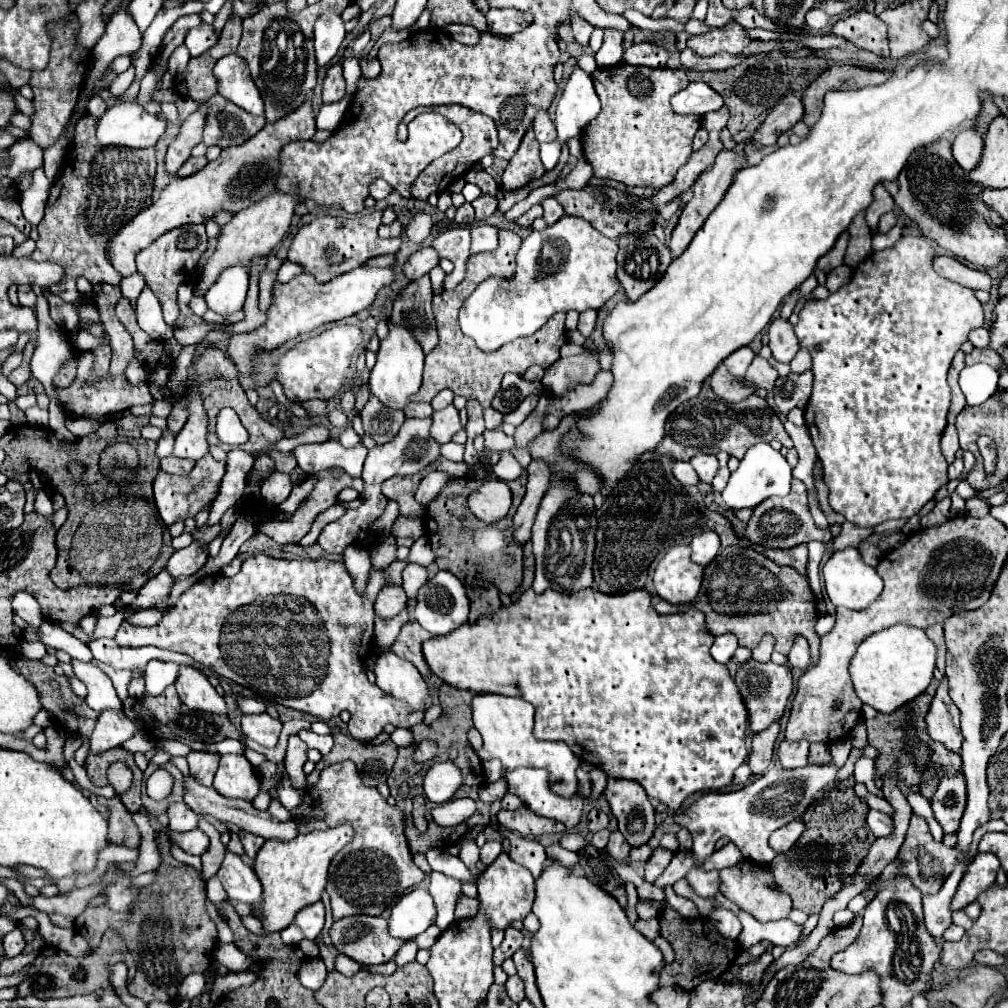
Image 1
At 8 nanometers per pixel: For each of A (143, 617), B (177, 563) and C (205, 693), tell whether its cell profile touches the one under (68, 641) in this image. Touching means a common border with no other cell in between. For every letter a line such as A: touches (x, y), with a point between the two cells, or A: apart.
A: apart
B: apart
C: apart

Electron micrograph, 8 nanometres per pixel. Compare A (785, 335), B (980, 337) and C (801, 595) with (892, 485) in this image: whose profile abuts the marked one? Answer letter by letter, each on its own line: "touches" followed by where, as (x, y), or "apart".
A: touches (796, 337)
B: touches (972, 329)
C: apart

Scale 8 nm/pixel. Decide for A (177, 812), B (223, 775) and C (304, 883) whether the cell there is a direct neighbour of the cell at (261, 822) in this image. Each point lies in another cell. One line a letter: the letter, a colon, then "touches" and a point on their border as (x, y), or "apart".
A: touches (190, 808)
B: touches (230, 797)
C: touches (282, 841)

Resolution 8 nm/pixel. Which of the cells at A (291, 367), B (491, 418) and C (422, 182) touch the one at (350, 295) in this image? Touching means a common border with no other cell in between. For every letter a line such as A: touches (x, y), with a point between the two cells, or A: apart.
A: touches (333, 323)
B: apart
C: apart

